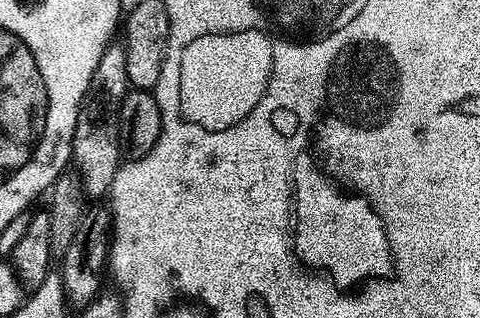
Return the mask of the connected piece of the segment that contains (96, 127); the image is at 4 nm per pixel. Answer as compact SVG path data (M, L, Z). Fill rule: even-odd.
M118 42L111 43L104 50L100 62L96 62L96 70L92 70L92 82L88 82L73 132L72 162L83 195L89 199L105 197L109 193L118 165L122 162L121 145L118 143L118 111L131 88L125 47Z

